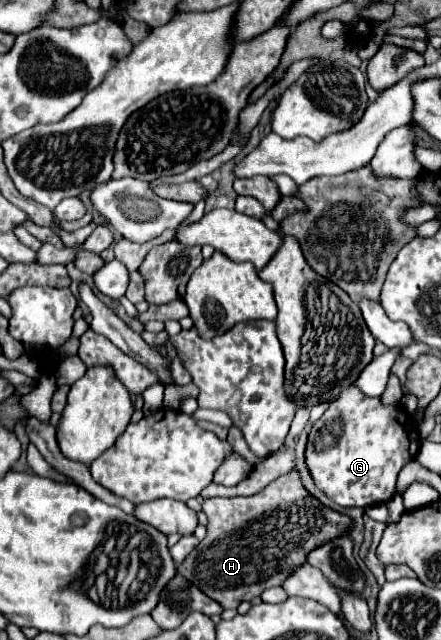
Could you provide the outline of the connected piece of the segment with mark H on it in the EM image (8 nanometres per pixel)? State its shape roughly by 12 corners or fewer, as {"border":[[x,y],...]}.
{"border":[[297,468],[209,498],[177,570],[223,608],[261,596],[353,524]]}

